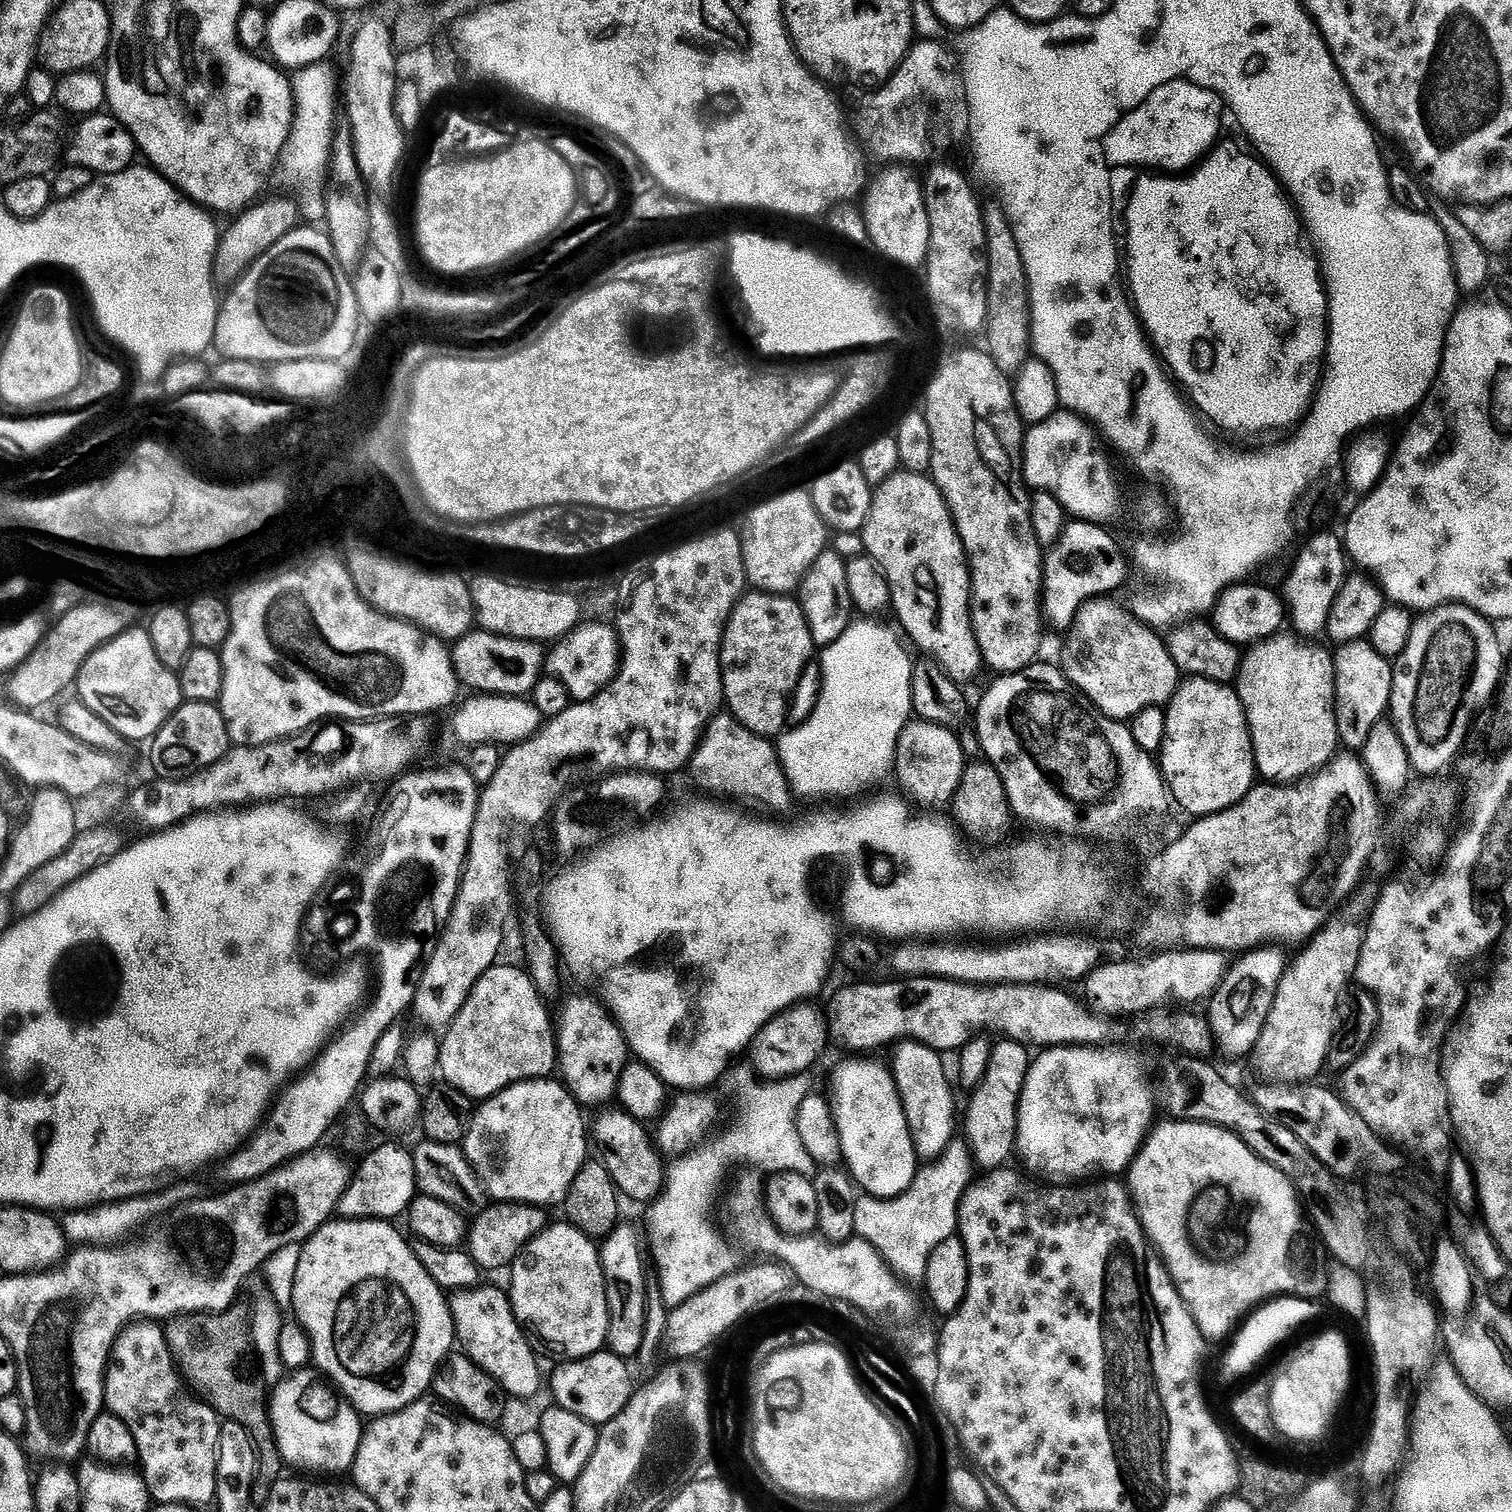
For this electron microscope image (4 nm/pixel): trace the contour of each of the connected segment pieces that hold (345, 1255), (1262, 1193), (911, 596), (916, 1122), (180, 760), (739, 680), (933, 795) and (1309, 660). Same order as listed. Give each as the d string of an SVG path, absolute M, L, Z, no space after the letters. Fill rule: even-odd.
M333 1218L321 1226L309 1240L304 1241L298 1258L298 1274L294 1274L294 1294L292 1295L291 1311L296 1312L295 1319L304 1327L304 1332L308 1336L310 1343L312 1343L312 1360L314 1364L317 1364L315 1367L321 1373L324 1371L329 1376L327 1379L335 1385L343 1399L347 1400L357 1412L368 1418L389 1416L391 1412L398 1412L413 1404L415 1400L421 1399L427 1393L424 1391L427 1388L429 1391L433 1387L436 1373L440 1371L444 1361L453 1355L458 1344L456 1324L452 1321L452 1306L445 1289L437 1286L434 1278L430 1278L430 1274L426 1274L426 1266L422 1266L422 1262L418 1262L418 1258L412 1249L412 1244L409 1241L404 1241L405 1233L403 1231L400 1233L395 1228L396 1226L395 1223L387 1220Z
M1193 1120L1167 1123L1157 1123L1148 1132L1139 1152L1136 1153L1135 1160L1132 1161L1126 1173L1126 1187L1132 1197L1132 1208L1137 1219L1140 1220L1140 1225L1144 1228L1145 1237L1150 1241L1151 1247L1155 1249L1160 1259L1163 1260L1164 1267L1167 1268L1169 1276L1172 1277L1172 1283L1180 1291L1180 1297L1184 1299L1184 1304L1190 1310L1193 1318L1196 1319L1196 1325L1199 1326L1205 1337L1212 1338L1212 1336L1224 1335L1227 1337L1257 1306L1263 1305L1273 1298L1284 1298L1284 1282L1280 1282L1280 1280L1288 1280L1286 1262L1284 1262L1286 1246L1288 1246L1288 1242L1298 1226L1298 1220L1296 1220L1298 1214L1306 1213L1301 1205L1300 1197L1296 1195L1294 1186L1288 1181L1286 1174L1282 1174L1282 1170L1270 1166L1270 1162L1258 1158L1254 1154L1254 1150L1250 1150L1250 1146L1246 1146L1246 1142L1242 1142L1236 1137L1235 1132L1219 1128L1217 1124L1196 1124ZM1208 1246L1220 1246L1220 1256L1214 1250L1212 1258L1208 1258L1208 1254L1210 1254Z
M898 470L886 482L882 482L873 491L872 505L870 506L870 514L866 518L862 529L864 538L864 551L871 556L873 562L882 570L882 574L886 578L886 582L890 586L890 594L892 602L890 605L891 611L896 611L896 616L900 619L899 627L904 627L903 635L909 641L913 640L922 651L925 652L927 659L937 665L955 682L963 682L962 680L972 680L979 674L982 669L982 661L980 658L980 647L976 641L976 635L972 629L972 574L968 571L968 556L964 553L964 543L956 529L954 518L950 514L950 510L946 506L946 502L942 498L942 494L938 490L936 483L927 475L918 472L909 472L907 470Z
M903 1039L895 1045L896 1053L892 1056L890 1071L892 1079L896 1081L896 1091L900 1094L900 1101L906 1114L908 1129L912 1135L912 1141L916 1147L916 1155L921 1161L931 1162L942 1155L946 1146L954 1139L954 1120L956 1106L952 1102L953 1085L948 1084L946 1074L942 1070L942 1058L940 1052L920 1044L916 1040Z
M181 703L175 714L152 737L150 747L152 768L160 780L186 780L203 768L214 766L214 762L218 762L228 753L230 741L226 718L216 704ZM188 750L196 754L186 754Z
M749 591L741 596L728 615L724 640L720 644L720 673L724 679L724 704L727 711L748 730L769 738L776 738L785 731L788 720L788 699L804 676L804 667L812 660L814 645L806 614L799 599L788 594Z
M910 722L904 728L896 748L894 776L909 799L915 800L923 809L946 807L953 801L963 774L968 765L968 758L960 741L951 740L941 725L927 722Z
M1274 635L1271 639L1266 639L1263 642L1257 643L1255 646L1249 647L1243 653L1240 662L1240 674L1234 681L1234 687L1236 693L1240 696L1244 713L1248 719L1248 729L1252 735L1252 749L1256 755L1256 771L1265 781L1275 782L1280 786L1291 785L1293 782L1299 782L1319 772L1321 768L1325 768L1332 761L1332 757L1337 755L1338 749L1341 747L1338 726L1336 725L1336 666L1333 653L1331 651L1327 652L1324 648L1315 648L1312 645L1315 643L1303 642L1293 635L1290 635L1291 637L1284 635Z

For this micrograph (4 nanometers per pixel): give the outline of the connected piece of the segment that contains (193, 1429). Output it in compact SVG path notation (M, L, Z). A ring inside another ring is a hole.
M133 1322L120 1333L116 1345L112 1347L104 1377L104 1403L107 1411L122 1418L130 1434L134 1434L138 1468L148 1488L148 1495L156 1504L195 1506L211 1505L215 1501L222 1420L209 1404L182 1387L182 1377L172 1361L165 1329L159 1323Z

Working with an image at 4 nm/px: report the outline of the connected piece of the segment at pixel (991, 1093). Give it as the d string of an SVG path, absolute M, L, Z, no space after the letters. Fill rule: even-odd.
M1001 1039L993 1045L987 1072L973 1096L966 1114L965 1139L972 1152L972 1159L977 1169L984 1172L996 1171L1003 1167L1012 1152L1015 1151L1017 1122L1021 1090L1031 1067L1031 1055L1027 1045L1012 1039Z

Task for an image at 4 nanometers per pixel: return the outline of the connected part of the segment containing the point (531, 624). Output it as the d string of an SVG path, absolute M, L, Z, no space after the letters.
M479 575L474 580L470 585L475 619L485 632L493 632L496 636L512 636L515 640L555 642L567 636L581 623L582 605L569 595L550 594L545 591L515 591Z

